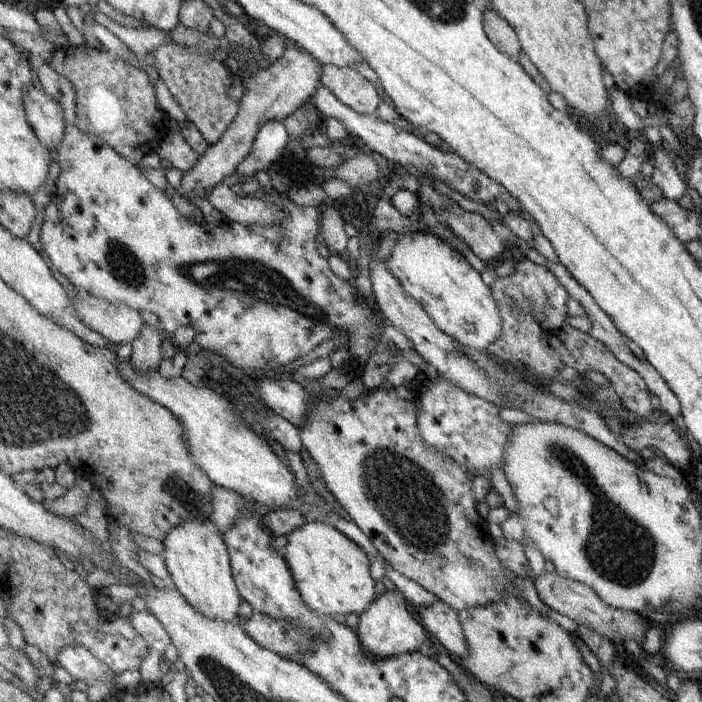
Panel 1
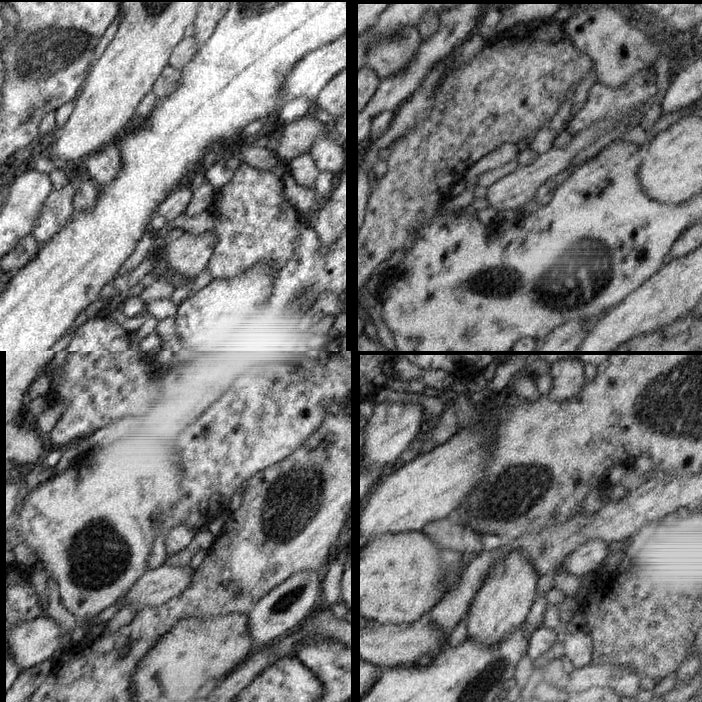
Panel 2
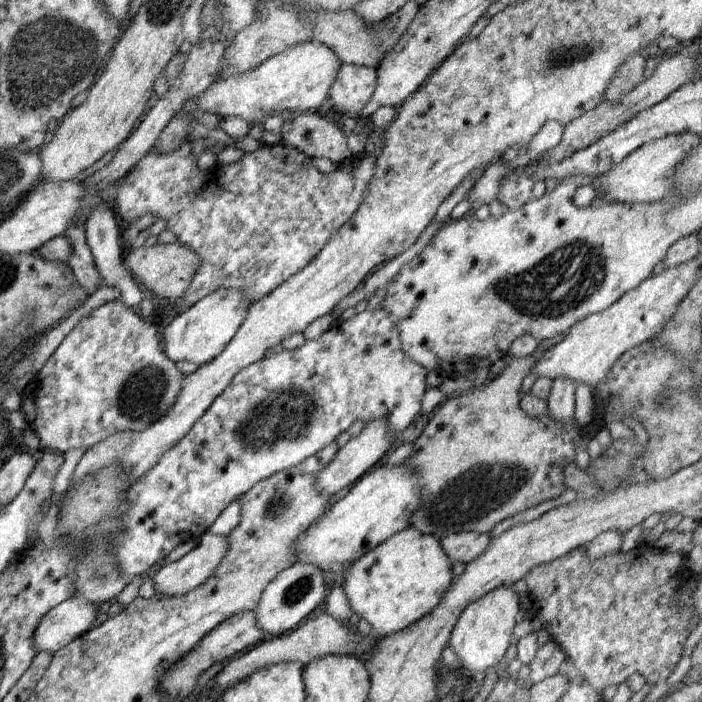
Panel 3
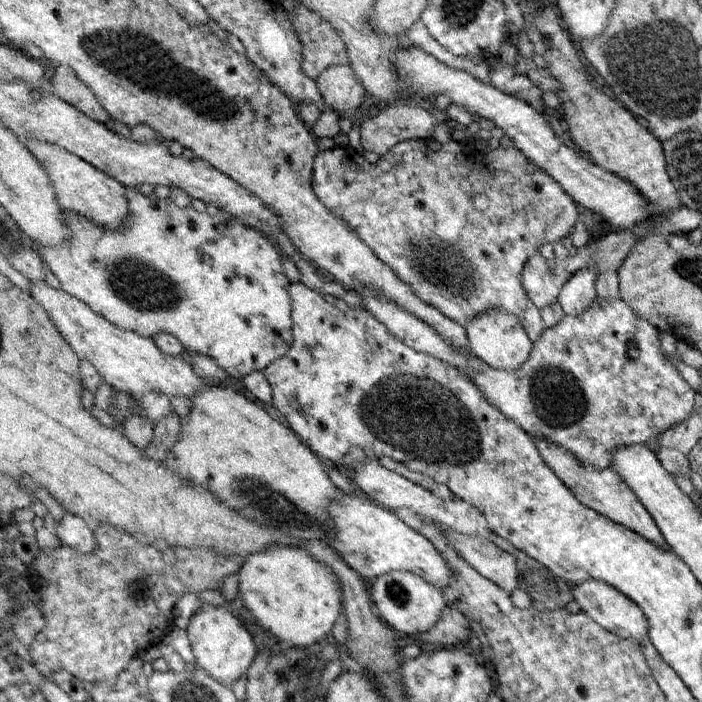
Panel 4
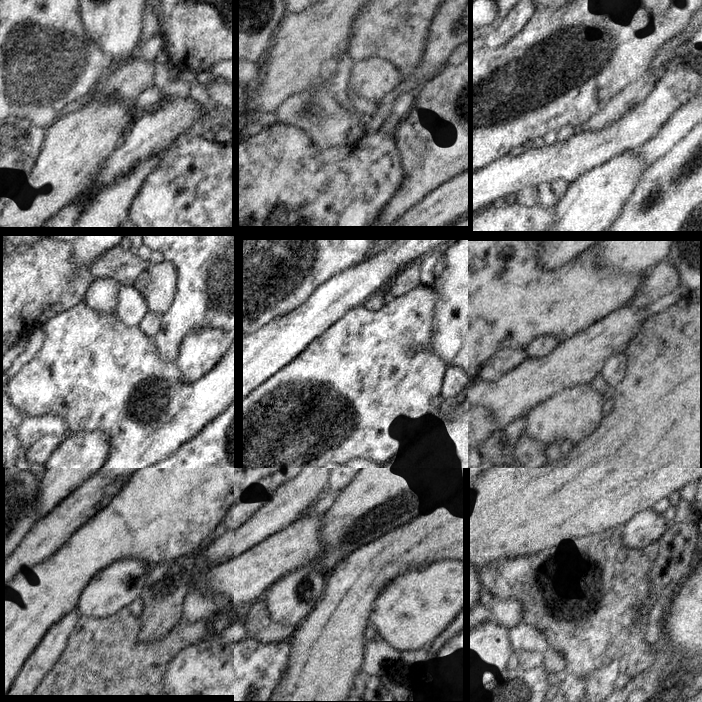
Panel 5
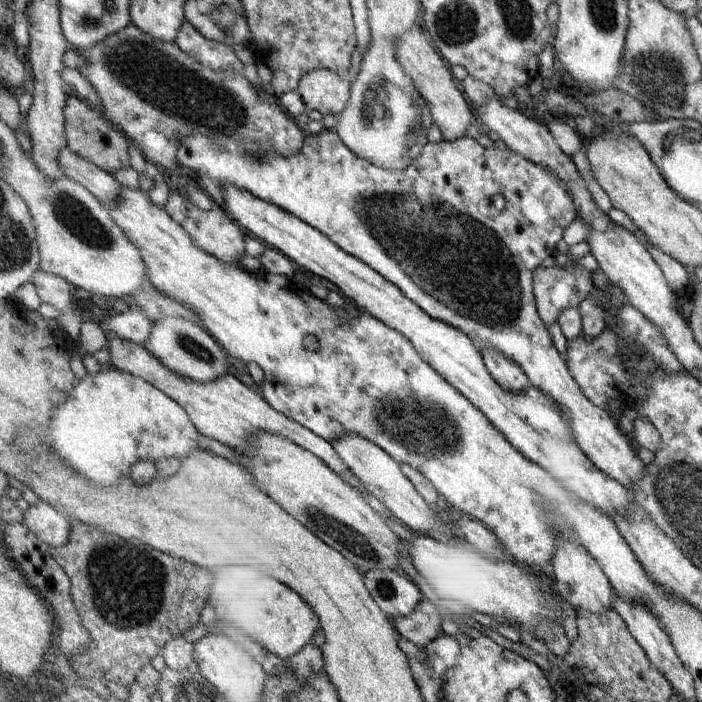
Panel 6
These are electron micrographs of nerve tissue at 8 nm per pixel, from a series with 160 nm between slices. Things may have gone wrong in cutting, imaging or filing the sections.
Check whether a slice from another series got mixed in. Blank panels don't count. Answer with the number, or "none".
none

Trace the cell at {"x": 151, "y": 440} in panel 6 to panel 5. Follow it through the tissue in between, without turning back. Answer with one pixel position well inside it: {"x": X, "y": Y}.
{"x": 574, "y": 414}

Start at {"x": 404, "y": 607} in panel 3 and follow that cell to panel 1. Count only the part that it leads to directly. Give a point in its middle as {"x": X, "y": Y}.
{"x": 332, "y": 575}

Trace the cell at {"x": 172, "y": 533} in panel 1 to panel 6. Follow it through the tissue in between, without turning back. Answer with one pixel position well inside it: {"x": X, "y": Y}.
{"x": 220, "y": 661}

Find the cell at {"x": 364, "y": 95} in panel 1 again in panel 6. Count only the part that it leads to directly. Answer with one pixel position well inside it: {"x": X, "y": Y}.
{"x": 324, "y": 91}

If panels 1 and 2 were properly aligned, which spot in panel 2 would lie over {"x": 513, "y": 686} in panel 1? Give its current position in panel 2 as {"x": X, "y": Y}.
{"x": 193, "y": 685}

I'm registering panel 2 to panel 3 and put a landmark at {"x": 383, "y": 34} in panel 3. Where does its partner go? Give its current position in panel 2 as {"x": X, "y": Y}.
{"x": 389, "y": 38}

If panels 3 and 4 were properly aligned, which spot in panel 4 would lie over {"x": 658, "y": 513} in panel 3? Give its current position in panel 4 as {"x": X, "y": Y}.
{"x": 43, "y": 513}

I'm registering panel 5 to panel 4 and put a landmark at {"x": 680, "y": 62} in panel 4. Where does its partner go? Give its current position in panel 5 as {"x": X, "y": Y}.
{"x": 19, "y": 54}

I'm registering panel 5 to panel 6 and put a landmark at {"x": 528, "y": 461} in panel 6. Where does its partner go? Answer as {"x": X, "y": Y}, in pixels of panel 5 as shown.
{"x": 176, "y": 463}

